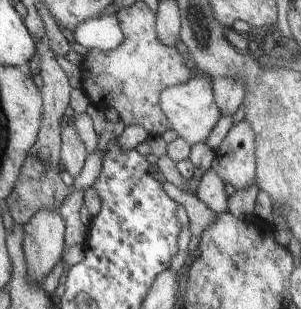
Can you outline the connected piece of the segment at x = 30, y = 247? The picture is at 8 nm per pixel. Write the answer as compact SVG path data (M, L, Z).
M39 210L25 225L23 235L23 249L26 253L27 265L31 280L33 282L40 282L42 286L43 277L48 274L52 268L61 261L63 257L63 250L65 244L65 230L66 223L60 216L59 211L56 210Z

